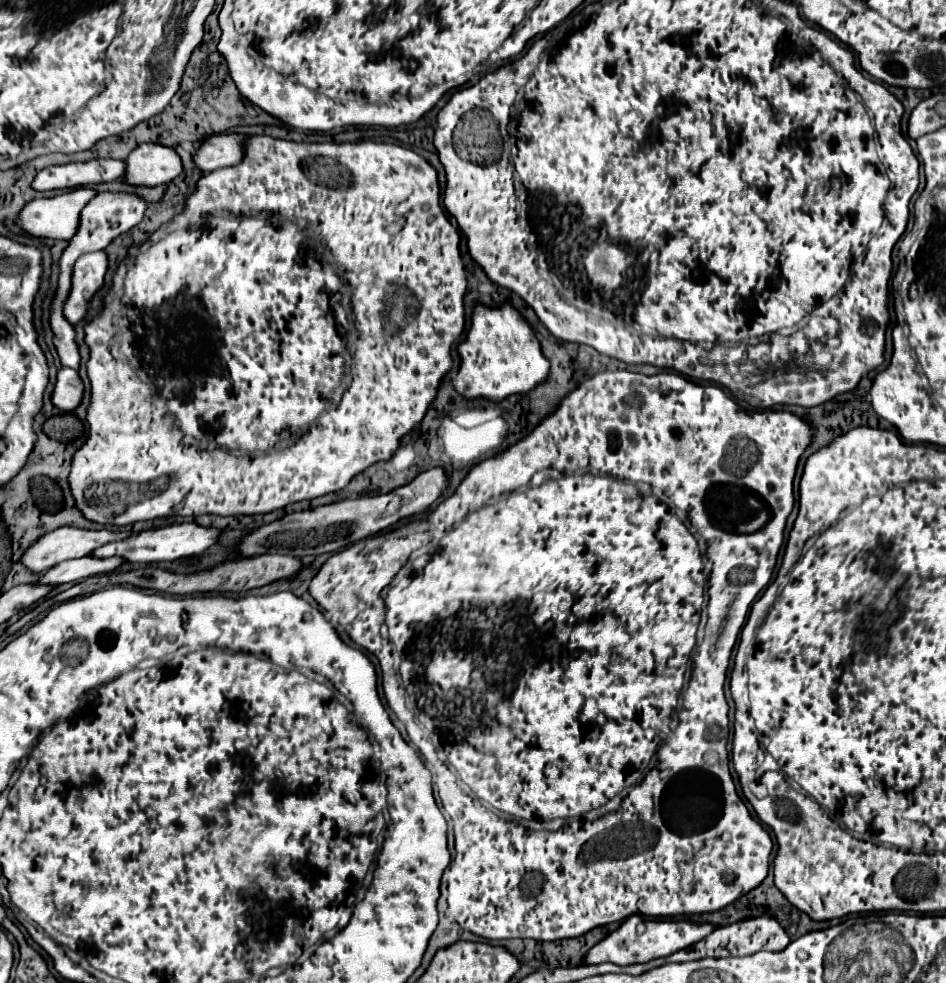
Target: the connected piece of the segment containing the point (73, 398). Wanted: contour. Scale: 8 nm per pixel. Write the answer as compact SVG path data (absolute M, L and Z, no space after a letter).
M62 368L58 372L58 382L52 394L52 402L54 406L62 408L62 410L74 410L80 406L84 398L84 384L78 376L76 370L72 368Z

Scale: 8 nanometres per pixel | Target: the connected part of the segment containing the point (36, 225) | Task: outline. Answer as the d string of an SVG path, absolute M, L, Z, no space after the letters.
M82 186L54 198L32 200L20 212L18 224L32 236L70 240L80 226L80 212L92 196L96 196L96 192Z

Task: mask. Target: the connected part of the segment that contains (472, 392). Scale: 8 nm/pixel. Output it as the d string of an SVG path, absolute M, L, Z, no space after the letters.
M478 302L472 308L472 322L478 322L478 334L466 334L466 340L458 344L460 368L452 378L452 386L458 394L468 400L488 398L490 402L502 402L512 394L530 392L538 384L544 384L544 380L548 380L550 362L542 354L532 326L528 322L514 320L524 320L524 316L508 302L504 302L502 306L484 306Z

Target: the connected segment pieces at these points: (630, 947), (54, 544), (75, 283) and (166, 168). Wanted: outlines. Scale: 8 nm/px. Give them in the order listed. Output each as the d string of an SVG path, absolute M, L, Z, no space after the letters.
M640 916L626 918L612 934L608 934L604 940L600 940L584 958L586 964L600 964L600 962L614 962L620 966L636 964L636 962L648 962L654 958L666 958L678 950L684 950L696 942L700 942L704 936L708 936L712 930L716 930L716 924L710 922L690 922L690 920L644 920Z
M72 526L58 528L54 532L48 532L42 536L38 542L34 542L22 556L22 564L30 568L32 572L46 572L48 568L70 560L70 558L82 558L92 554L96 548L116 542L116 540L126 540L134 532L130 530L80 530Z
M104 250L84 254L74 264L72 272L72 290L64 304L66 320L78 324L86 318L88 304L94 294L104 286L104 276L108 272L108 254Z
M140 144L126 158L124 178L134 186L158 186L172 182L182 172L182 160L174 148L162 144Z

